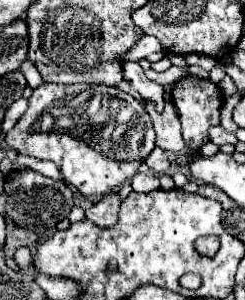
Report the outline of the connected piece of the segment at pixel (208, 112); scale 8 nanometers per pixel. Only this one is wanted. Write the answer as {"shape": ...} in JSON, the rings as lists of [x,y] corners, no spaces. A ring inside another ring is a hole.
{"shape":[[[191,74],[175,82],[171,90],[175,102],[183,140],[197,148],[207,142],[207,130],[219,124],[219,110],[223,106],[223,92],[211,80],[201,80]]]}

